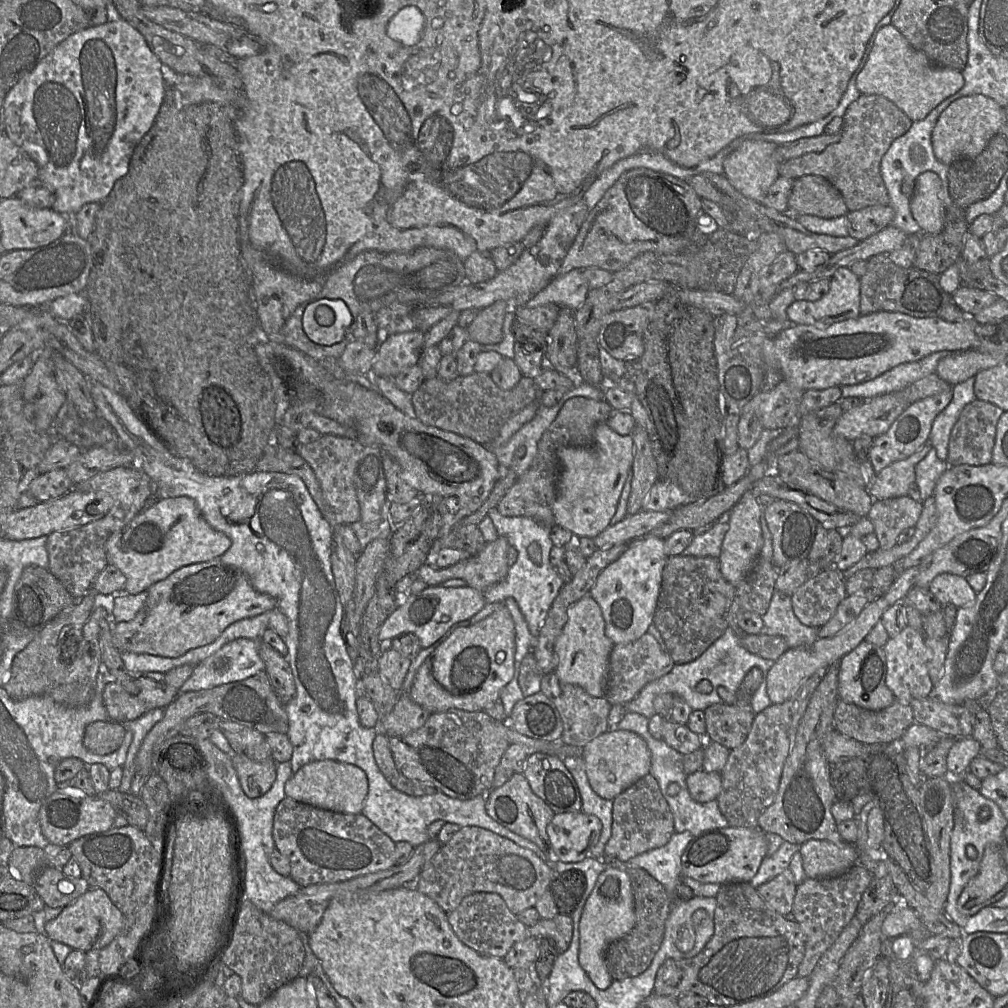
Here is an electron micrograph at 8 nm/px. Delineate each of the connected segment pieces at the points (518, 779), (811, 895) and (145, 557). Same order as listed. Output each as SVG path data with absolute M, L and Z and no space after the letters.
M516 773L502 786L491 789L487 793L486 812L499 824L535 843L554 863L560 861L554 854L546 830L555 812L533 792L524 774Z
M858 862L847 872L831 878L806 878L797 885L791 914L805 936L805 954L798 967L798 977L809 977L820 957L855 917L857 907L873 875Z
M189 497L158 499L136 515L122 529L112 533L106 541L108 563L116 566L126 577L124 592L137 595L174 571L191 564L208 562L221 557L232 541L224 533L213 529L201 514L195 501Z

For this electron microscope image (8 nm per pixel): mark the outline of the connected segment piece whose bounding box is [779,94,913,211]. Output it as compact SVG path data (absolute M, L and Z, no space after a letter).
M862 94L846 109L842 137L822 152L810 152L791 158L780 165L779 176L790 179L804 175L826 178L842 194L849 211L868 206L888 205L889 195L880 172L883 156L893 141L904 135L913 121L893 102L881 95Z

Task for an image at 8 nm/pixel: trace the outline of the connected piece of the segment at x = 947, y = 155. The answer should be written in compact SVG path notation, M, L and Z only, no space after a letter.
M982 94L961 97L953 101L939 116L931 140L936 158L952 165L962 158L978 156L998 133L1004 121L1004 108Z

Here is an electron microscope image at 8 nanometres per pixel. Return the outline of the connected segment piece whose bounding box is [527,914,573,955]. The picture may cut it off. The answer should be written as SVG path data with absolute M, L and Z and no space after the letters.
M560 914L549 920L540 919L533 926L527 927L527 936L538 940L552 939L558 954L561 955L570 946L573 936L573 920L570 916Z

